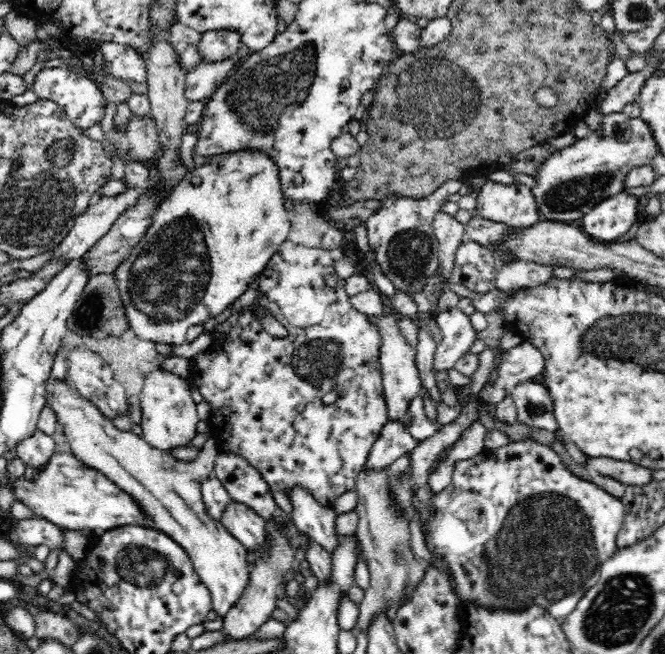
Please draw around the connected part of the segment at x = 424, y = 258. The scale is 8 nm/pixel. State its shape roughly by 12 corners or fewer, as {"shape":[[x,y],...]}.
{"shape":[[450,180],[422,199],[388,197],[367,220],[374,260],[398,293],[439,268],[434,218]]}

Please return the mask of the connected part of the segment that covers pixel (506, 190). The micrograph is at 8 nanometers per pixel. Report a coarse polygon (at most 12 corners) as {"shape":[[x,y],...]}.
{"shape":[[491,180],[475,214],[514,229],[543,220],[528,186]]}

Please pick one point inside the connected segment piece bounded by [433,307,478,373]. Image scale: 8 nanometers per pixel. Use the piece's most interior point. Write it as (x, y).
(457, 333)

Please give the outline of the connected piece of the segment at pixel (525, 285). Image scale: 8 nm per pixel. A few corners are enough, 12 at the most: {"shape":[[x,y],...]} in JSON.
{"shape":[[529,260],[498,266],[495,289],[537,288],[554,266]]}

